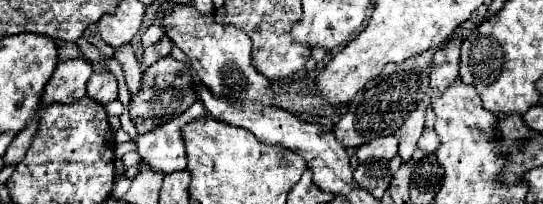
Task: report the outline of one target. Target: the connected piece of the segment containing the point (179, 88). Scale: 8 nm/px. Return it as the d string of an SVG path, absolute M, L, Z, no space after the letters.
M172 56L162 58L156 64L152 64L150 68L146 68L142 72L140 92L130 96L130 118L136 124L138 132L144 134L148 130L154 130L162 122L170 122L172 118L180 116L184 110L188 110L192 106L192 102L196 102L192 82L194 82L194 78L190 74L190 68L186 64L174 60Z

